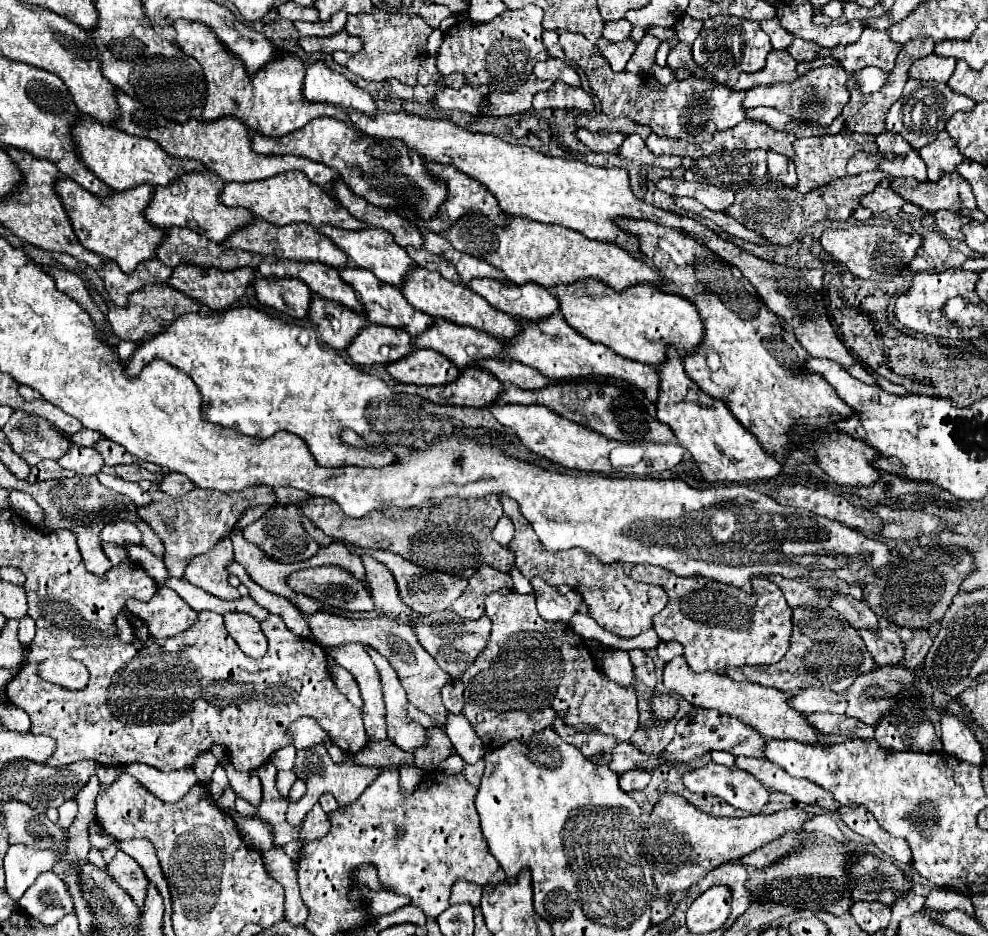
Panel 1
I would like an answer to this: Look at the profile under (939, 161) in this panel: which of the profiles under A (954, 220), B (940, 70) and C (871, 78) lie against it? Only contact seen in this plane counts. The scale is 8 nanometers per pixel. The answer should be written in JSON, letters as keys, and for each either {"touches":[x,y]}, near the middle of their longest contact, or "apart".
{"A":"apart","B":"apart","C":"apart"}

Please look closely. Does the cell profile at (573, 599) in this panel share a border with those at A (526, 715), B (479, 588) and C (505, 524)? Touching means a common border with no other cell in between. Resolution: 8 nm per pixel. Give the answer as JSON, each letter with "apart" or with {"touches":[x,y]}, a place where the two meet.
{"A":{"touches":[543,617]},"B":"apart","C":"apart"}

